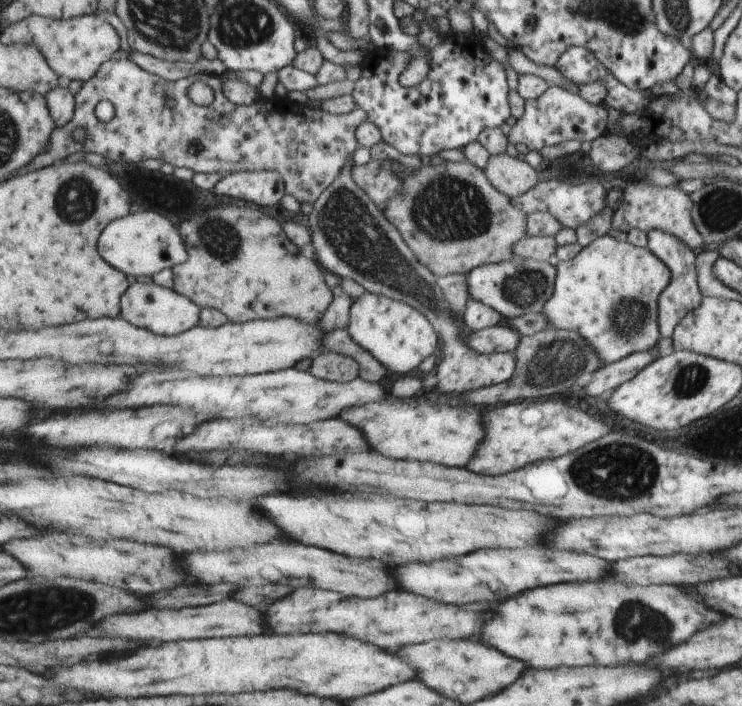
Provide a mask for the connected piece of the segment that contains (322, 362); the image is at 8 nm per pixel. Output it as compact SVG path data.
M326 350L313 359L309 372L325 381L345 383L359 376L359 364L352 357Z

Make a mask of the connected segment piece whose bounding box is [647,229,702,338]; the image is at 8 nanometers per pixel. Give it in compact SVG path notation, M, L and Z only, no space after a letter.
M654 229L647 232L649 241L648 248L667 264L671 270L671 283L662 292L659 297L659 316L661 321L661 333L665 338L672 338L677 324L689 314L690 311L696 311L701 306L702 290L700 288L699 272L697 268L698 259L696 254L690 250L689 244L686 244L680 237L667 233L662 229Z

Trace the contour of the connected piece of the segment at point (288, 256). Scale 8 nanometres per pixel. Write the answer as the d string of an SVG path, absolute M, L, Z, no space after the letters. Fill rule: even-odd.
M220 202L219 205L194 214L193 219L185 220L180 229L189 247L189 259L174 268L174 289L195 300L202 308L221 310L231 323L293 316L305 323L316 324L325 315L328 304L333 302L332 292L324 282L320 266L306 258L298 246L294 246L285 230L280 228L278 220L270 218L256 206Z

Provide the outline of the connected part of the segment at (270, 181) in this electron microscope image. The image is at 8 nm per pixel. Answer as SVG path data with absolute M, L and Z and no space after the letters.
M236 171L222 177L213 190L214 194L246 200L246 203L258 204L268 208L276 206L284 196L284 176L278 171Z

